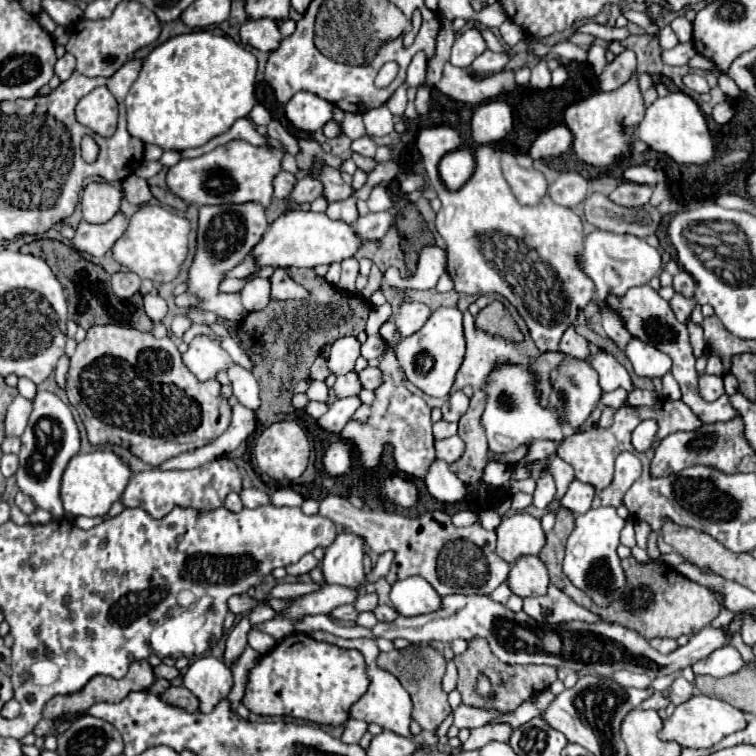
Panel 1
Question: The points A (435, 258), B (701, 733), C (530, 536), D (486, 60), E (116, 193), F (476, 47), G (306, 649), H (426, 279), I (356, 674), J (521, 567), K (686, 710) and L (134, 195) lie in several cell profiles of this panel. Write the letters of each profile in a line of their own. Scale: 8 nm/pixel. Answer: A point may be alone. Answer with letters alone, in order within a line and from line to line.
A H
B K
C
D
E
F
G I
J
L

